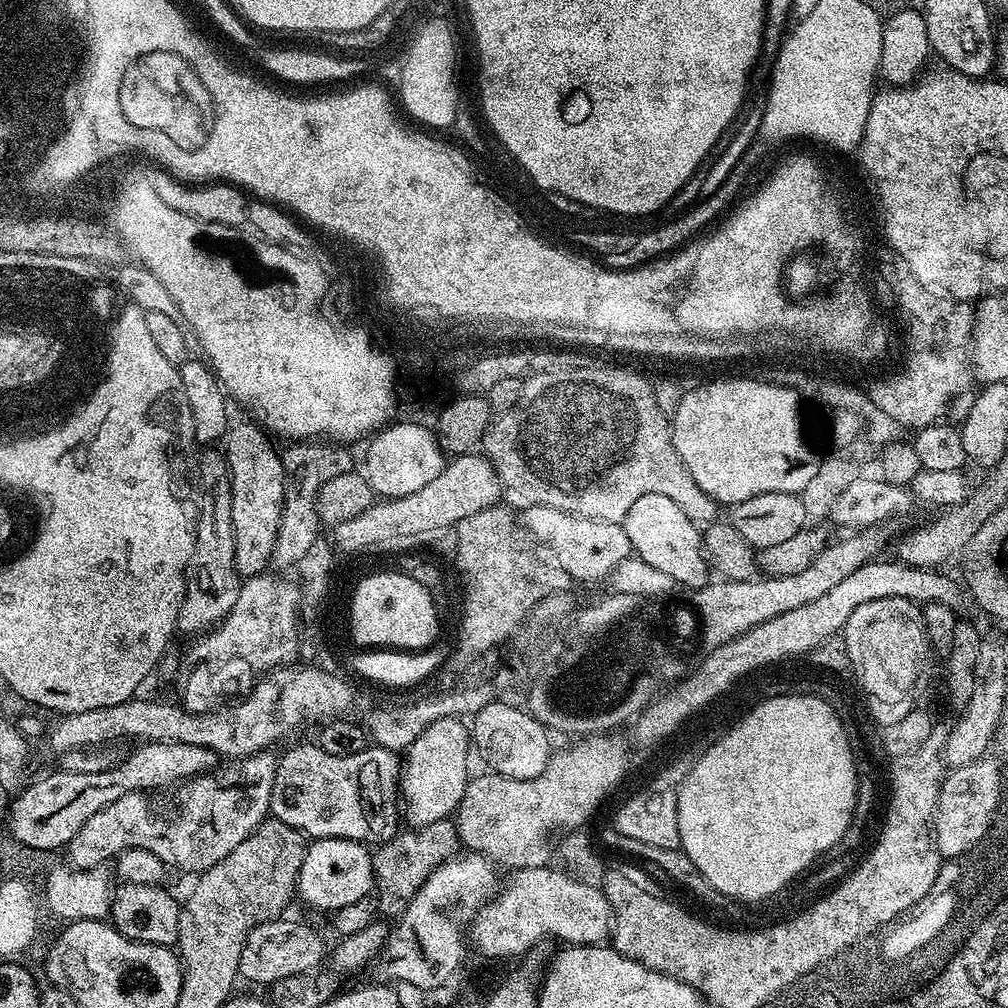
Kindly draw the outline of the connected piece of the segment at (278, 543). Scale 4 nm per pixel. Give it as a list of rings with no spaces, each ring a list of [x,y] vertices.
[[[313,438],[303,442],[289,443],[288,449],[283,449],[284,462],[284,509],[278,526],[278,538],[274,542],[272,560],[280,568],[295,565],[302,558],[306,558],[306,550],[314,541],[321,539],[322,525],[320,516],[316,513],[316,499],[318,490],[330,478],[343,472],[353,471],[352,456],[345,445],[340,442],[325,442],[320,438]]]

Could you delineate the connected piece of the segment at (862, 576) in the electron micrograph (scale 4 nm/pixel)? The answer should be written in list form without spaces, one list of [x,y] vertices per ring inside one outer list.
[[[873,558],[867,564],[858,566],[854,574],[842,578],[834,590],[829,590],[827,594],[822,594],[822,598],[813,600],[800,608],[794,608],[788,613],[782,613],[770,621],[758,625],[758,630],[752,634],[744,636],[742,640],[736,640],[724,648],[718,648],[706,662],[704,666],[694,674],[690,684],[700,684],[708,696],[700,700],[700,710],[710,706],[710,698],[724,690],[736,676],[742,672],[764,664],[772,662],[775,666],[782,660],[807,655],[811,653],[823,640],[835,637],[843,633],[844,624],[866,602],[874,602],[878,598],[906,598],[917,605],[925,604],[945,604],[951,608],[959,609],[960,588],[948,576],[943,576],[943,571],[935,568],[915,568],[909,564],[902,564],[895,559],[882,560],[883,558]]]

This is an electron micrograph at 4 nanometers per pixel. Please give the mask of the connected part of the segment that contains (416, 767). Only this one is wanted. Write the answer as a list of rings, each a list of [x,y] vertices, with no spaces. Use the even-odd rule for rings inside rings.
[[[454,717],[442,718],[425,728],[425,732],[413,742],[412,746],[407,749],[406,759],[402,764],[402,792],[406,797],[408,795],[408,816],[412,819],[410,822],[413,829],[424,827],[431,820],[442,820],[449,815],[450,808],[440,804],[443,800],[459,801],[461,789],[457,786],[463,786],[470,779],[470,771],[468,772],[468,748],[470,750],[470,728],[463,719]],[[432,780],[436,784],[444,783],[448,788],[432,788]],[[424,800],[429,804],[429,808],[424,808]]]

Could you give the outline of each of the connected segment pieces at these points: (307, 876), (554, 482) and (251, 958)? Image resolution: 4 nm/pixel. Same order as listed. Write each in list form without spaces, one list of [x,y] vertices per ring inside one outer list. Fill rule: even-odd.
[[[318,838],[305,849],[297,880],[297,895],[310,906],[333,912],[365,899],[375,885],[371,851],[360,842]]]
[[[585,366],[580,369],[563,370],[562,373],[558,374],[534,374],[524,380],[522,394],[518,394],[518,402],[514,402],[514,406],[510,410],[499,413],[493,419],[482,441],[483,455],[492,463],[496,478],[501,485],[505,489],[513,488],[522,499],[529,500],[527,502],[529,505],[553,508],[559,512],[569,512],[572,516],[580,517],[581,520],[601,520],[602,522],[618,524],[623,521],[624,515],[628,513],[629,506],[638,502],[638,498],[642,498],[642,494],[663,494],[666,498],[670,498],[670,502],[677,504],[678,510],[682,510],[682,514],[686,514],[686,518],[697,522],[715,521],[718,505],[716,501],[710,498],[707,490],[694,482],[690,470],[686,470],[682,458],[678,458],[676,447],[672,444],[669,417],[659,409],[658,402],[655,400],[653,385],[651,379],[648,381],[646,377],[639,376],[638,373],[631,372],[628,368],[591,368],[591,366]]]
[[[277,918],[254,928],[243,944],[239,958],[239,972],[243,979],[270,986],[292,975],[307,975],[316,969],[326,954],[323,938],[310,926]]]

